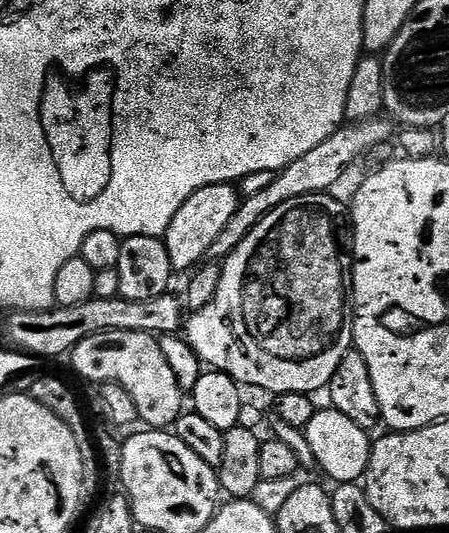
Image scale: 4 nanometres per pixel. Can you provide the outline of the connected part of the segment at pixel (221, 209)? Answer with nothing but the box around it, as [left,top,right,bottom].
[164,184,240,273]

